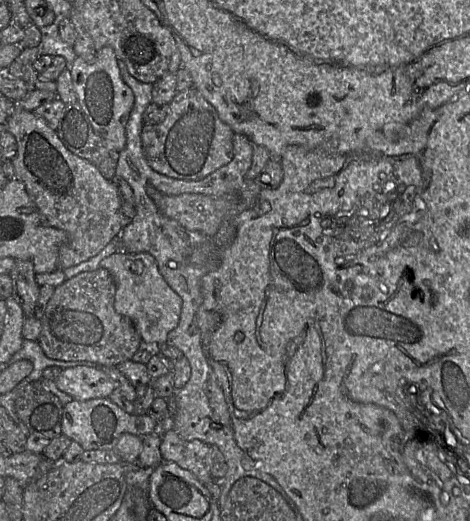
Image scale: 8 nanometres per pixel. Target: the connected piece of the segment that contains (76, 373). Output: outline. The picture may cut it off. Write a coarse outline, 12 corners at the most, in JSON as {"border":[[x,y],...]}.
{"border":[[88,366],[62,369],[55,384],[78,401],[108,398],[116,382]]}

